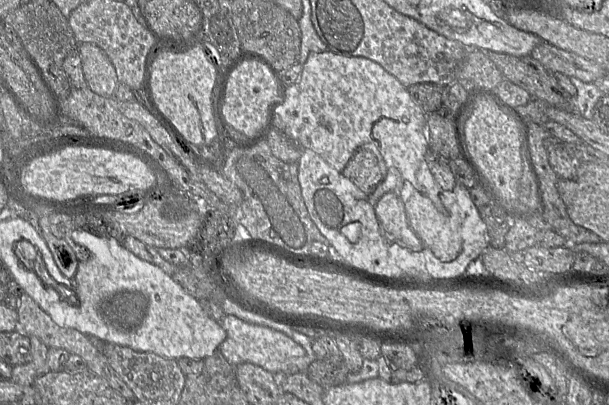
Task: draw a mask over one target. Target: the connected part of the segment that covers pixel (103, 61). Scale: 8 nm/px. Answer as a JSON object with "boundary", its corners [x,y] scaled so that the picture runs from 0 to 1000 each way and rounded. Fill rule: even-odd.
{"boundary":[[[131,106],[126,121],[146,220],[171,242],[184,240],[194,212],[194,193],[176,133],[153,106]]]}

